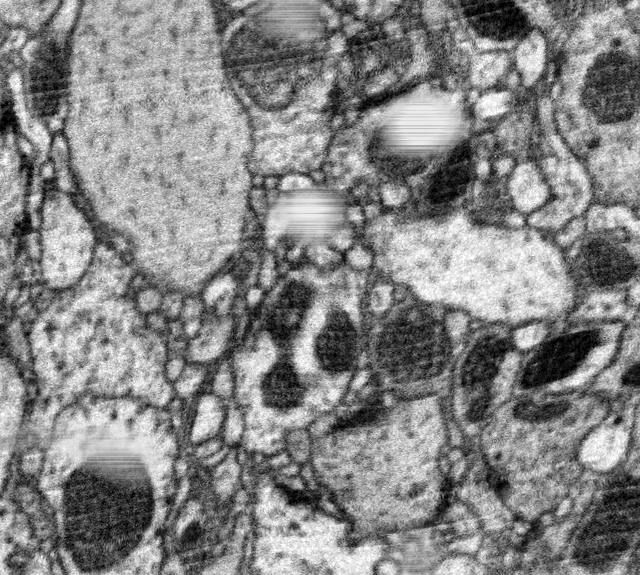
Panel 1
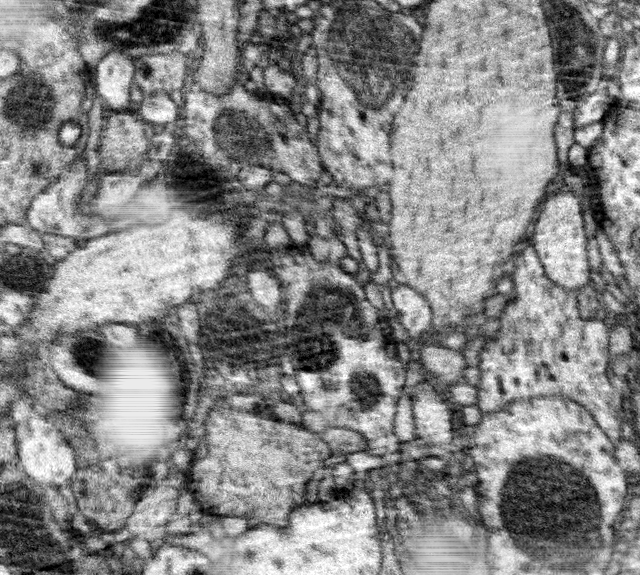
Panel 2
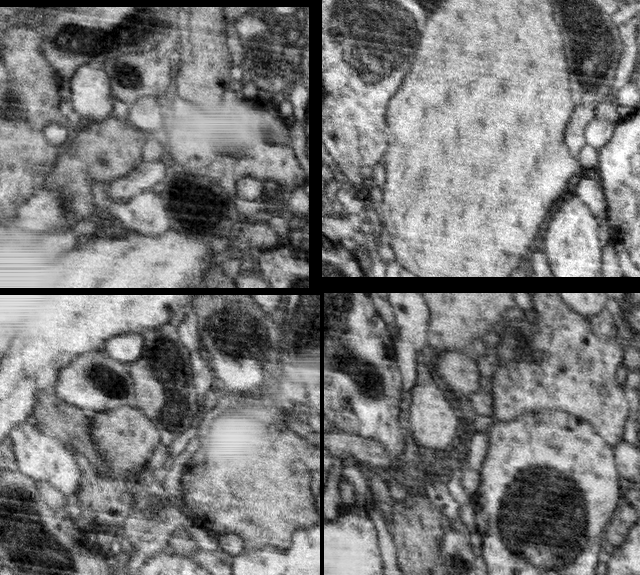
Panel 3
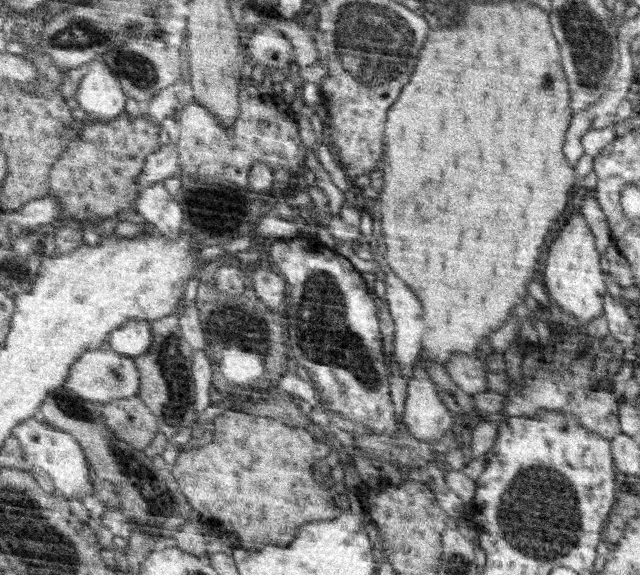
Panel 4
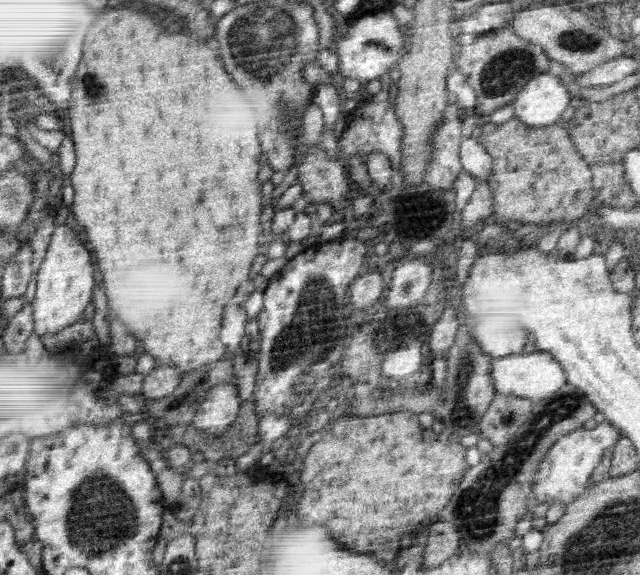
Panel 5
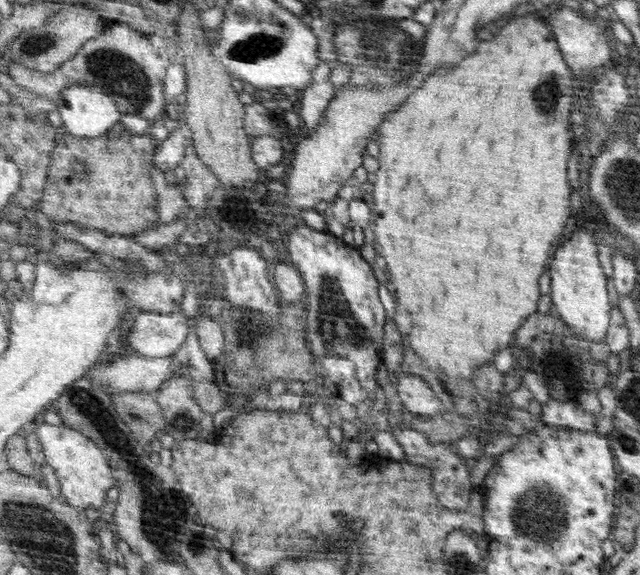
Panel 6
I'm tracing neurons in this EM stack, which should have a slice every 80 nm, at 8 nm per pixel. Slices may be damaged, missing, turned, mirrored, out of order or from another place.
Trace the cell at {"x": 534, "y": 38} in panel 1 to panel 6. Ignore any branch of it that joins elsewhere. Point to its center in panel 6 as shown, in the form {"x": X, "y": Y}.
{"x": 86, "y": 112}

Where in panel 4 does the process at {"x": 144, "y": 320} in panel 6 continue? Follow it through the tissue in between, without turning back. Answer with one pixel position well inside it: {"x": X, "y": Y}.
{"x": 134, "y": 339}

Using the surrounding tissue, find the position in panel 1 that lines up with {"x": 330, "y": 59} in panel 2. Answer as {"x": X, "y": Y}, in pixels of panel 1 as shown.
{"x": 322, "y": 58}

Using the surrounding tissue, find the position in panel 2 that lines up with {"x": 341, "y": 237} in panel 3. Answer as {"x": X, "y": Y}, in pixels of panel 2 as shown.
{"x": 345, "y": 256}

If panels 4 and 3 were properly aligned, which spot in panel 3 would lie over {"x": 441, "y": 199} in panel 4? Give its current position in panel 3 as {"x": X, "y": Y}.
{"x": 442, "y": 188}

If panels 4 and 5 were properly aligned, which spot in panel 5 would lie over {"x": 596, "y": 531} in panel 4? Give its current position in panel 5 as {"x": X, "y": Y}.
{"x": 43, "y": 531}

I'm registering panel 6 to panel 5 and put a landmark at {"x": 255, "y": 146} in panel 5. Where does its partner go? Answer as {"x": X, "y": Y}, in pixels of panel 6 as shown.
{"x": 384, "y": 145}

